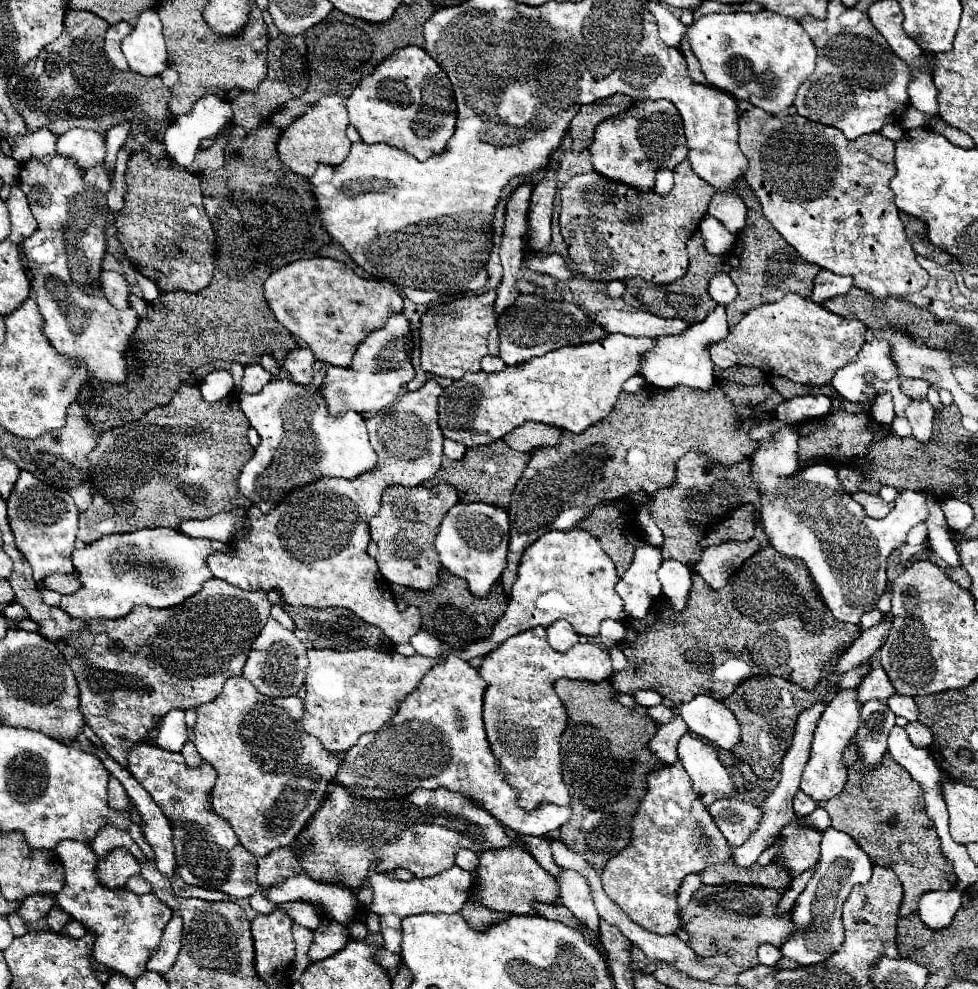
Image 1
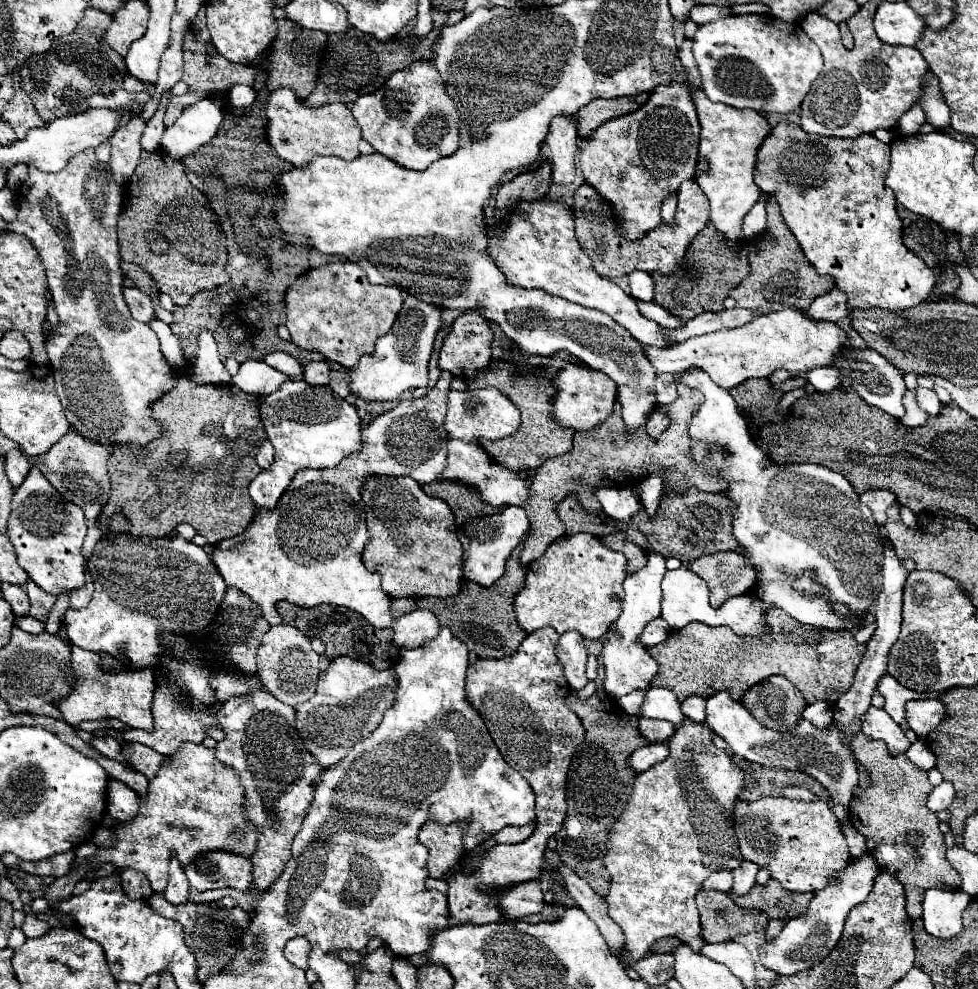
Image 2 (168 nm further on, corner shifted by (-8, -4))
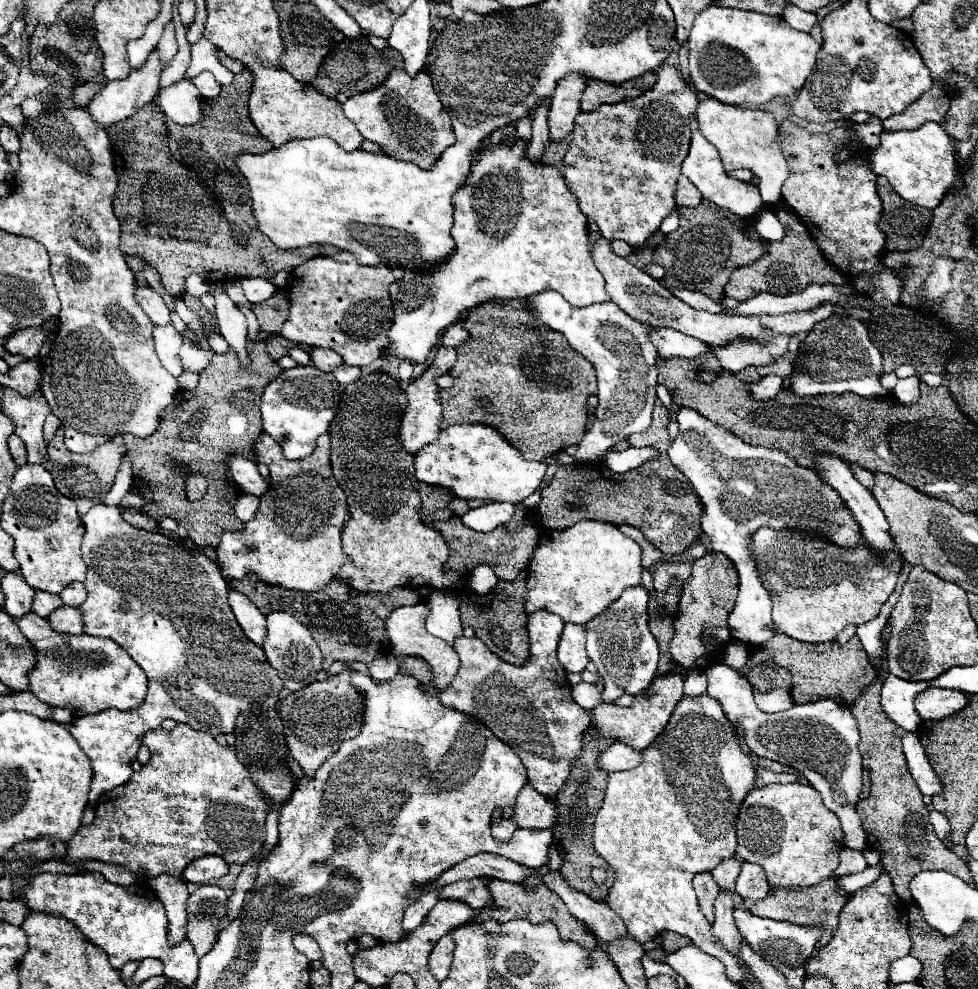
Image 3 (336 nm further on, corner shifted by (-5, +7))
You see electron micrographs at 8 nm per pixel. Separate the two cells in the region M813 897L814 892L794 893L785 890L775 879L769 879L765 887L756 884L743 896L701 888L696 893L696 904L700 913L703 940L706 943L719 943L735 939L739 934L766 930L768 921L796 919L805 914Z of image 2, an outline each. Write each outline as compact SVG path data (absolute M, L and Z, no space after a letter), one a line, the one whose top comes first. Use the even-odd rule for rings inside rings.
M769 879L765 887L756 884L748 894L738 896L730 893L730 896L738 907L755 910L768 921L789 921L805 914L814 892L794 893L785 890L775 879Z
M705 890L696 893L702 937L706 943L735 939L739 934L767 928L768 920L755 910L738 907L730 894Z

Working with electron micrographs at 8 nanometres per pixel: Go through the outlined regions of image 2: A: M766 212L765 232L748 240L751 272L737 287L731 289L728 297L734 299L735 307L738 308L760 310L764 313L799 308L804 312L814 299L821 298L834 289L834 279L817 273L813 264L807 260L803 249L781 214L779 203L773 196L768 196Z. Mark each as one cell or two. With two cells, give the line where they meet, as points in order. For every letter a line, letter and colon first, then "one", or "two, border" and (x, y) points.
A: one

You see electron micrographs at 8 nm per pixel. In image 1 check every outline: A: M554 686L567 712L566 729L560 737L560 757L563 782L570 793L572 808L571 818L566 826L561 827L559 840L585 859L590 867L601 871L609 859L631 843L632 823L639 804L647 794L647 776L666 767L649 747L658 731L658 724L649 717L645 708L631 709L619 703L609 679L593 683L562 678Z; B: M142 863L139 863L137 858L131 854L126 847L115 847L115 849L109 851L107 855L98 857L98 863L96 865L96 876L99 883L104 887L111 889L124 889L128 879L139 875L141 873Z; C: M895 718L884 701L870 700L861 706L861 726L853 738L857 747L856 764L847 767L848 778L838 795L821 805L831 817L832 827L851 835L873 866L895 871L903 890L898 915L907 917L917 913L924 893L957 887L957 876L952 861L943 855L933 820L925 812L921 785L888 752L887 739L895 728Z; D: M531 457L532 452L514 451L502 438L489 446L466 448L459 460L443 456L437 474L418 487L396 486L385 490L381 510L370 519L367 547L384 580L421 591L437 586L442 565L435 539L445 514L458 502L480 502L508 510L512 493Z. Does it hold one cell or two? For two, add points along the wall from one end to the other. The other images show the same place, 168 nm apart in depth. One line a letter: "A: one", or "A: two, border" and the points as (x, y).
A: one
B: one
C: two, border (887, 751), (880, 764), (873, 770), (862, 773), (856, 764)
D: two, border (421, 486), (429, 487), (440, 483), (449, 484), (456, 491), (458, 501)

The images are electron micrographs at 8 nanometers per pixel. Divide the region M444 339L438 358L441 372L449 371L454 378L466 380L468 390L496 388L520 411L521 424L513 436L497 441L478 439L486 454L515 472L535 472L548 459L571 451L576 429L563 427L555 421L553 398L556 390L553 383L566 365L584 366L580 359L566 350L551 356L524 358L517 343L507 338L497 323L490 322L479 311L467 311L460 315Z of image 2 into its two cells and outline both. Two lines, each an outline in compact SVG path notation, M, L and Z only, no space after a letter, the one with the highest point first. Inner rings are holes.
M467 311L460 315L444 338L438 358L440 371L449 371L454 378L469 380L485 369L492 357L493 331L489 328L489 323L490 320L483 317L479 311Z
M490 322L489 328L493 331L491 362L485 369L475 374L472 379L466 380L468 390L493 387L509 398L521 414L521 424L511 437L489 441L478 439L479 446L492 459L505 465L515 472L536 471L541 464L553 457L565 455L573 448L574 433L576 429L563 427L554 419L553 398L556 390L553 383L557 374L568 364L584 366L580 359L570 355L566 350L554 353L551 356L534 356L524 358L517 343L506 337L497 323Z

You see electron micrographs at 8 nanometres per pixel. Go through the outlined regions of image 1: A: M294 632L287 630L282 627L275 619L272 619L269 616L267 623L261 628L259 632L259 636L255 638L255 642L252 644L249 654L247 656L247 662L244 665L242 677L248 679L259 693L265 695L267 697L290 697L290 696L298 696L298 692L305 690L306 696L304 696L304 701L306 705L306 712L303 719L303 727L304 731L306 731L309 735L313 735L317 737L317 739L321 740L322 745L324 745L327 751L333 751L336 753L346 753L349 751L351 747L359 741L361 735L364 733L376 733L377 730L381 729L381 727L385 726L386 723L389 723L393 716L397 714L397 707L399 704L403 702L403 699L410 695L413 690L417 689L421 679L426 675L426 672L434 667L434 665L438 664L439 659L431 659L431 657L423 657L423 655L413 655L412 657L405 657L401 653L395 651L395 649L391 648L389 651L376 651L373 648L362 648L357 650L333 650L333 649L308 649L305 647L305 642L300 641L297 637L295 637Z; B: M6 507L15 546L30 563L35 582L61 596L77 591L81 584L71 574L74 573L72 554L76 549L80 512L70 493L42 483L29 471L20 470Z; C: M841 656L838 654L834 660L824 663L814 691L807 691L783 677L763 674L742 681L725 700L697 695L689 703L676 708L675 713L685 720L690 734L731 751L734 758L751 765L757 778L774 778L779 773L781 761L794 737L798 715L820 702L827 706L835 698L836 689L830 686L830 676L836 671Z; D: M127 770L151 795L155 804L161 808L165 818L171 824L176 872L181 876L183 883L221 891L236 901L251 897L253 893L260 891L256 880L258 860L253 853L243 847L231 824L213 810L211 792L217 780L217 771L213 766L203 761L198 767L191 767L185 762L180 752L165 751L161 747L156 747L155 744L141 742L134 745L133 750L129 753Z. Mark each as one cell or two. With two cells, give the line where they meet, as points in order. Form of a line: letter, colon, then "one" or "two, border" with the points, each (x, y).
A: two, border (308, 650), (305, 670), (303, 689)
B: two, border (70, 574), (65, 572), (49, 573), (40, 583)
C: two, border (723, 700), (722, 702), (736, 718), (739, 728), (740, 739), (731, 750)
D: one

